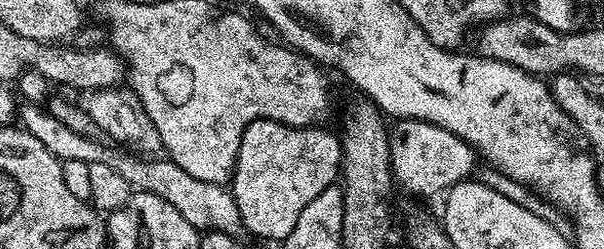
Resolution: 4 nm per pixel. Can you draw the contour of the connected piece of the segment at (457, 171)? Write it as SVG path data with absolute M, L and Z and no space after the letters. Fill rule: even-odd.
M404 119L395 122L390 131L390 161L394 170L392 179L410 195L434 195L437 191L442 193L455 183L469 180L474 159L476 152L473 147L465 146L460 137L440 131L431 123Z

